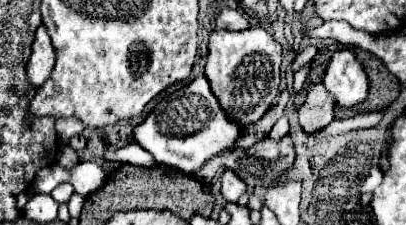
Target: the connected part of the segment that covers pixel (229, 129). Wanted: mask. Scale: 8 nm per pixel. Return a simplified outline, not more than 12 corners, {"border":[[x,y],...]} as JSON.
{"border":[[201,75],[163,95],[133,141],[193,175],[243,129]]}

